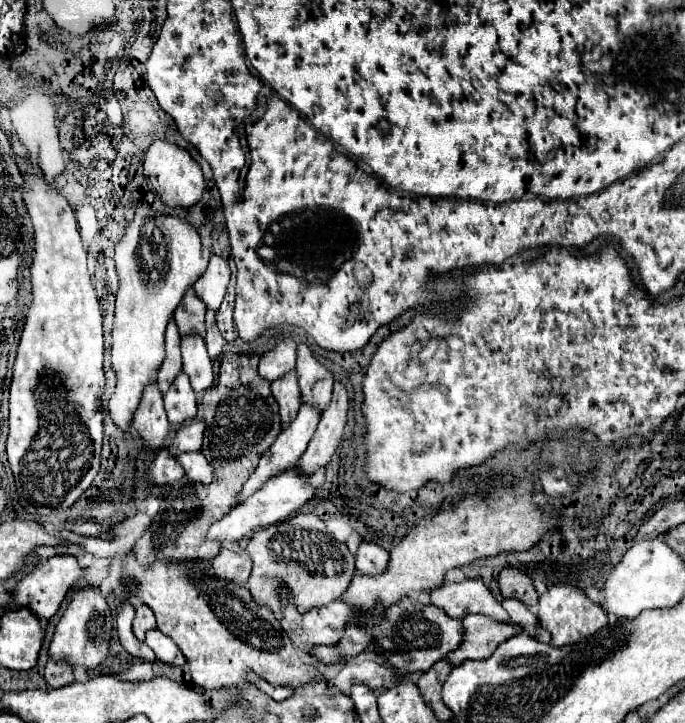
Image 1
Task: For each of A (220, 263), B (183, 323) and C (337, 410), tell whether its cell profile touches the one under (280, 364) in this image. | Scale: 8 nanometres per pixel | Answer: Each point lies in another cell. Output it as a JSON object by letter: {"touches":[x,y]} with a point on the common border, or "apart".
{"A":"apart","B":"apart","C":"apart"}

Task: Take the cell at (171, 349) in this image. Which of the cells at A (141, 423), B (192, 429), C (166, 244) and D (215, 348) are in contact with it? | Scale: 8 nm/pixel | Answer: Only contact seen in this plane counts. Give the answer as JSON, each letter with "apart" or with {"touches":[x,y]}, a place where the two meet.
{"A":{"touches":[159,387]},"B":"apart","C":{"touches":[164,348]},"D":"apart"}

